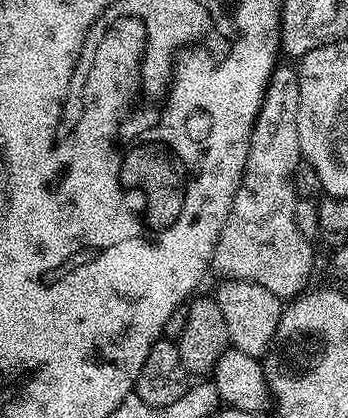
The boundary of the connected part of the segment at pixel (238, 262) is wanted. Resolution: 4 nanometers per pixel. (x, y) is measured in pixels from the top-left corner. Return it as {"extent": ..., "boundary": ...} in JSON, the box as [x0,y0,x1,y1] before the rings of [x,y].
{"extent":[211,67,311,298],"boundary":[[[278,67],[271,75],[271,82],[267,85],[267,94],[263,98],[263,105],[259,108],[259,116],[255,119],[255,128],[251,131],[251,145],[249,146],[249,154],[245,162],[245,170],[243,171],[243,185],[237,190],[237,194],[233,198],[233,206],[229,210],[229,218],[225,218],[225,226],[221,230],[221,234],[217,238],[217,246],[215,253],[211,259],[211,268],[219,271],[224,281],[242,282],[244,284],[256,284],[265,290],[269,290],[273,295],[280,298],[294,298],[308,287],[307,275],[311,272],[311,248],[303,241],[301,233],[295,229],[295,200],[297,201],[296,191],[293,189],[293,175],[295,167],[301,162],[299,155],[299,143],[297,142],[297,132],[295,130],[295,114],[297,102],[299,101],[299,74],[294,67],[283,68]]]}

